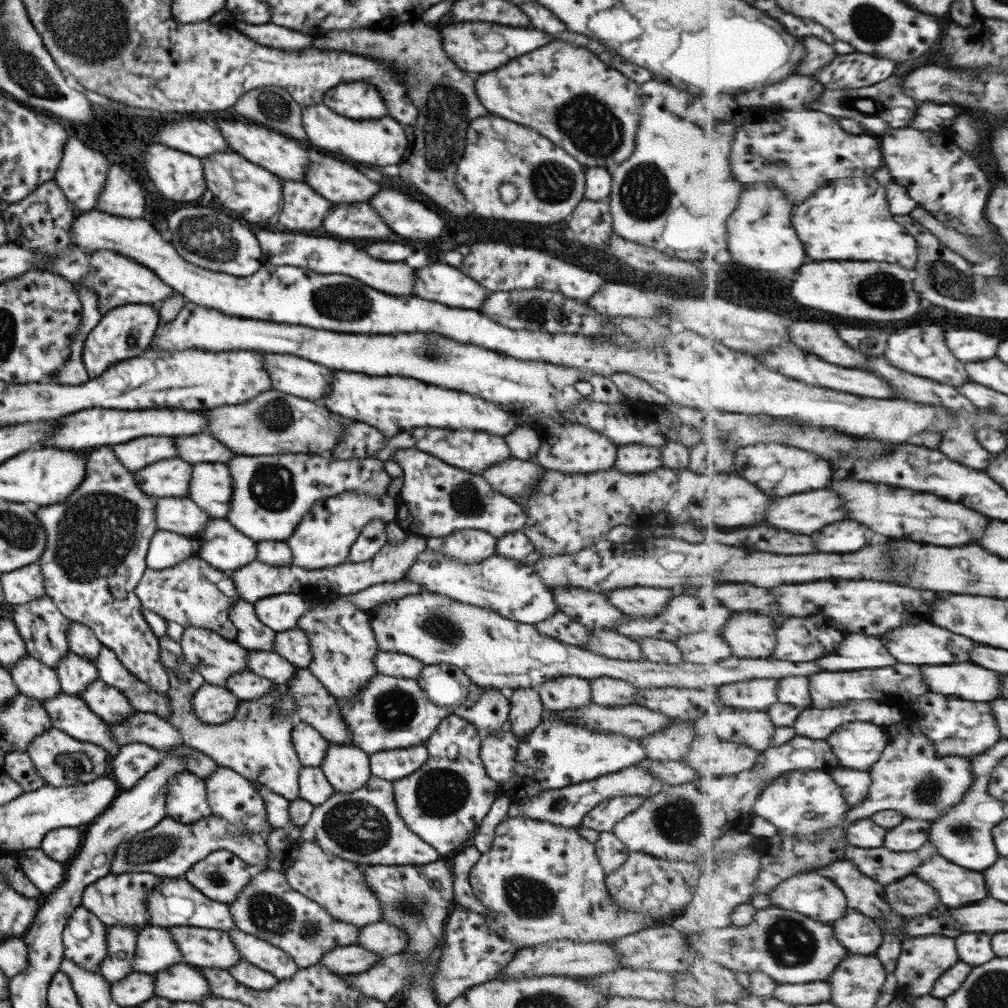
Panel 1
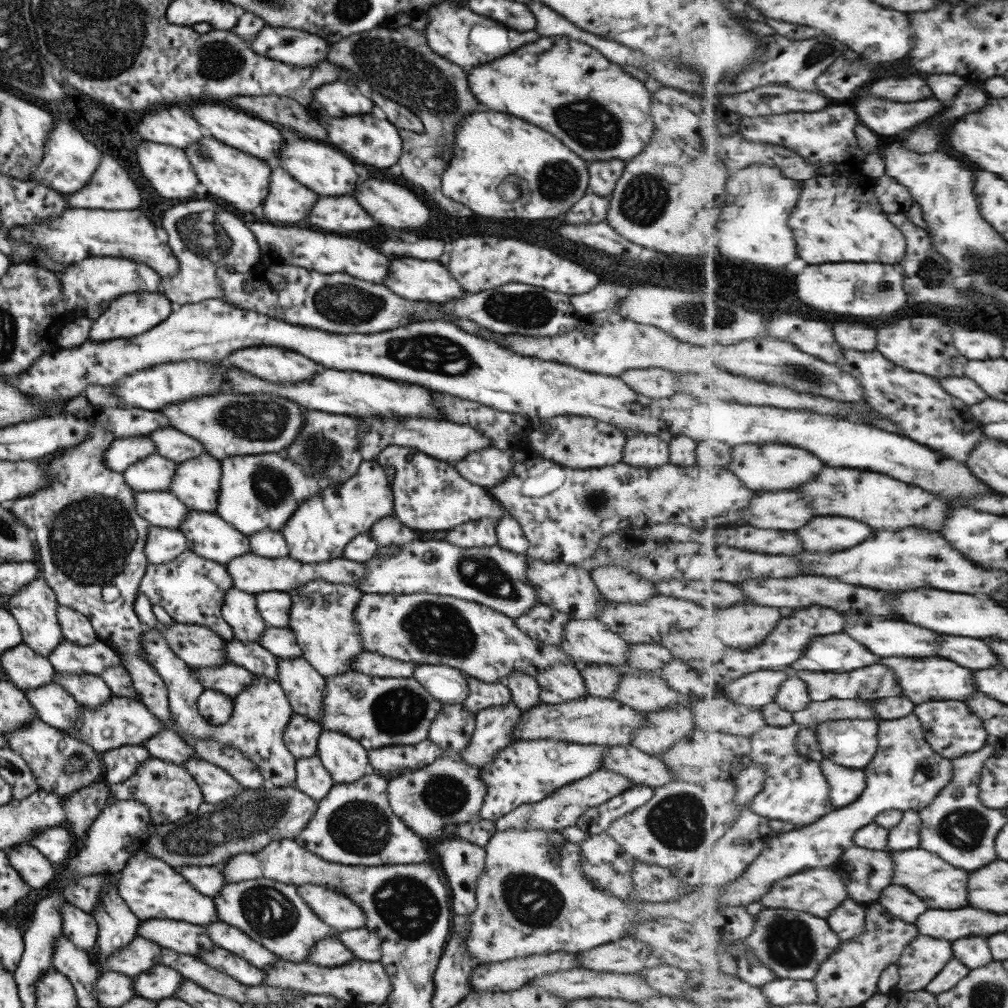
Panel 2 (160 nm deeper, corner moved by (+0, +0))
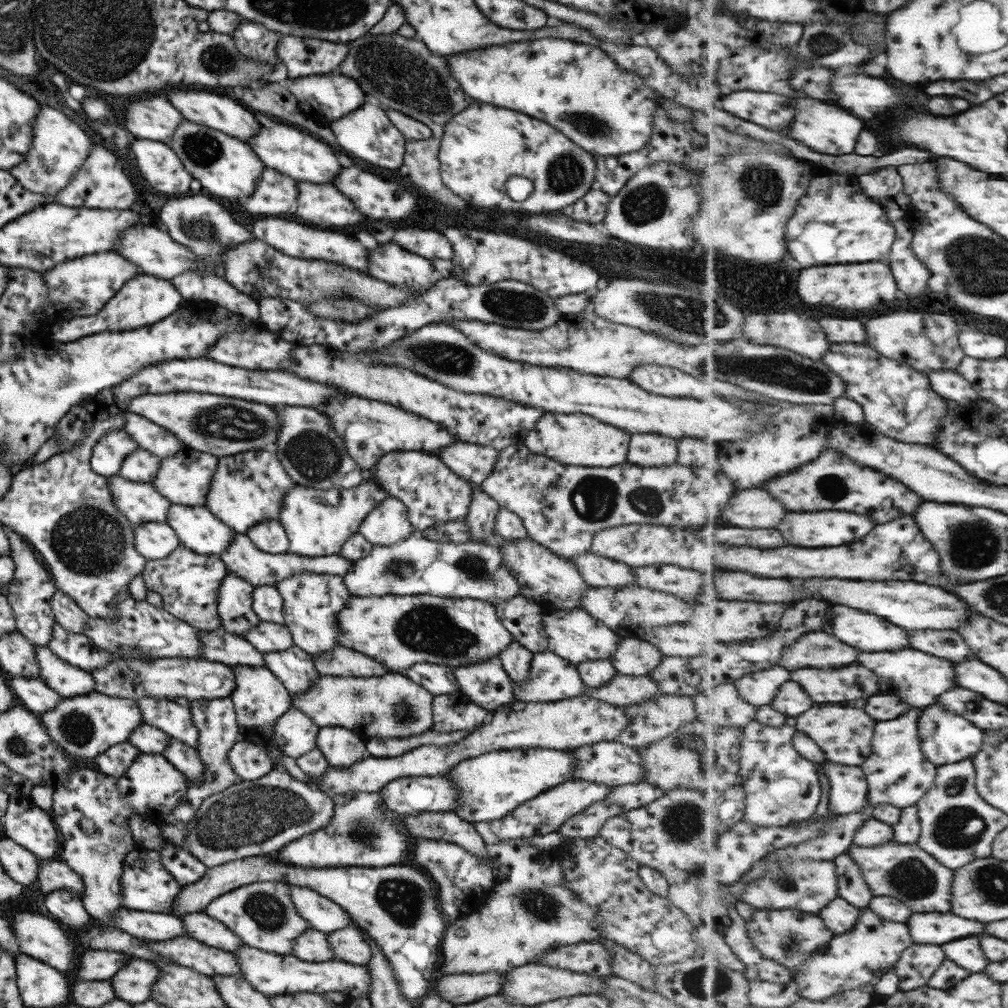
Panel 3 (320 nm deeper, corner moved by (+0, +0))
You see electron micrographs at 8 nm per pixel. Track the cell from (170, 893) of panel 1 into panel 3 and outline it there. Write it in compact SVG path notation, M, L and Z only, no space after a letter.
M136 847L126 854L120 876L121 907L133 911L172 914L180 884L163 868L159 851Z

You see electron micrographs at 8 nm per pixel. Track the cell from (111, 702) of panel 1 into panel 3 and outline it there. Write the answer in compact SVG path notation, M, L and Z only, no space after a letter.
M47 646L32 647L38 666L38 678L59 696L69 698L94 691L89 672L57 658Z

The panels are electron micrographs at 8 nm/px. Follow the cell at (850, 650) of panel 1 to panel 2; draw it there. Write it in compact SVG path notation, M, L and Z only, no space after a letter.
M847 634L817 636L805 656L793 664L793 670L813 670L813 672L851 672L879 664L879 656L863 648L861 642Z

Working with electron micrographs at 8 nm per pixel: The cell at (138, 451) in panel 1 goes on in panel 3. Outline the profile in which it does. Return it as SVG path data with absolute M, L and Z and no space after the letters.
M111 429L95 441L89 457L90 469L99 476L115 475L121 461L135 449L139 449L137 443L123 429Z

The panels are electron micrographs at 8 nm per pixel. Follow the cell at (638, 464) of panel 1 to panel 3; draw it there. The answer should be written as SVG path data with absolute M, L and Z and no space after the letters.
M633 434L629 440L627 462L637 466L663 466L676 462L678 440L657 434Z

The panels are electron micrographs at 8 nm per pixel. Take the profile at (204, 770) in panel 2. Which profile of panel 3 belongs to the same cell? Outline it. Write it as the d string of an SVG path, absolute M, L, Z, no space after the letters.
M168 737L167 746L161 753L167 762L181 772L188 781L199 782L201 780L201 776L205 772L205 765L199 760L193 747L187 746L173 737Z

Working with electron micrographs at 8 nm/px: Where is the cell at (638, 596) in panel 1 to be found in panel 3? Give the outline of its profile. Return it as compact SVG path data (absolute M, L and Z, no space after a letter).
M590 551L577 555L571 562L588 586L621 588L636 584L629 566L597 556Z

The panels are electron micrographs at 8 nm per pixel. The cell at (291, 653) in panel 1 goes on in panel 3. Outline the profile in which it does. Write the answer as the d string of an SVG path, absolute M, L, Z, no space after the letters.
M257 621L242 637L261 653L282 651L293 645L288 628L272 622Z

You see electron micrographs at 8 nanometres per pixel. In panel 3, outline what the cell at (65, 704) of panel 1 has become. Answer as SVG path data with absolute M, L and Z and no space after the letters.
M5 677L19 704L37 716L53 708L62 699L39 678Z

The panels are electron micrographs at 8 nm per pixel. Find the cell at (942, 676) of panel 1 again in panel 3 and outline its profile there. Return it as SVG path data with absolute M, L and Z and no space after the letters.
M902 648L895 652L861 652L859 664L867 666L881 678L883 694L897 694L901 700L909 702L920 710L936 704L944 692L959 686L956 683L954 663L917 649Z

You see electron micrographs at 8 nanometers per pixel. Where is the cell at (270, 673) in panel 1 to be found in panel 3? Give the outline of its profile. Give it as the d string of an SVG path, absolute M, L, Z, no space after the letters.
M223 627L212 631L197 630L198 656L209 662L229 666L245 665L264 667L262 653L257 652L242 636L228 633Z

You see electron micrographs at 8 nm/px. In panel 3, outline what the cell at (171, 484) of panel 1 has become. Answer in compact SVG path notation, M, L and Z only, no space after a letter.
M135 449L121 461L117 474L134 483L150 483L159 465L158 456L143 449Z

